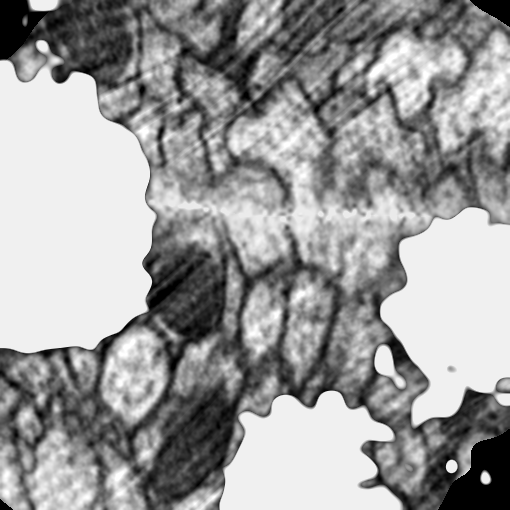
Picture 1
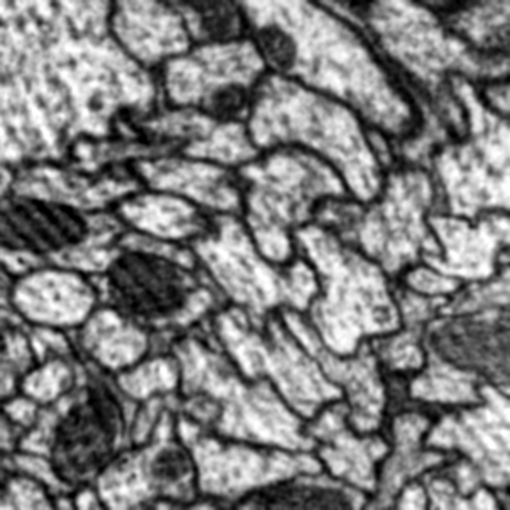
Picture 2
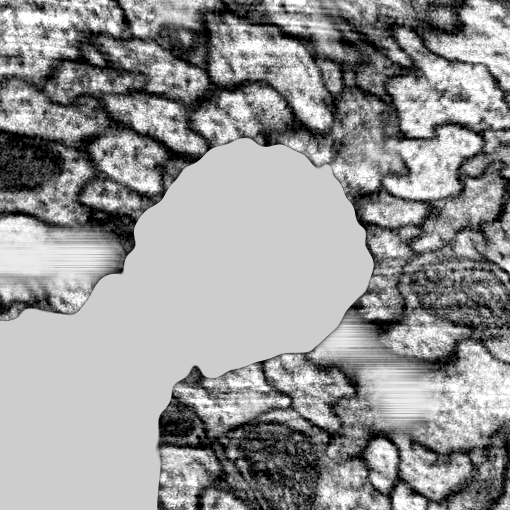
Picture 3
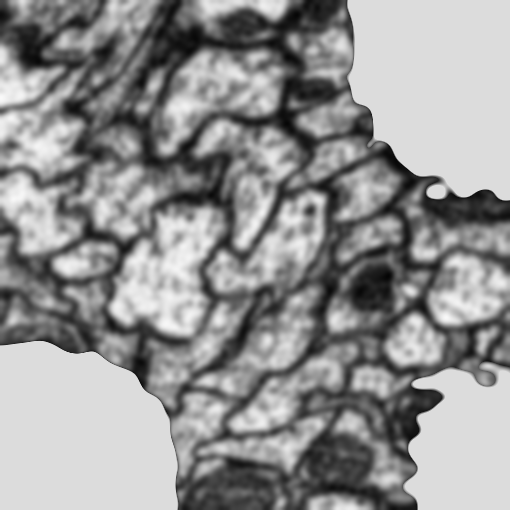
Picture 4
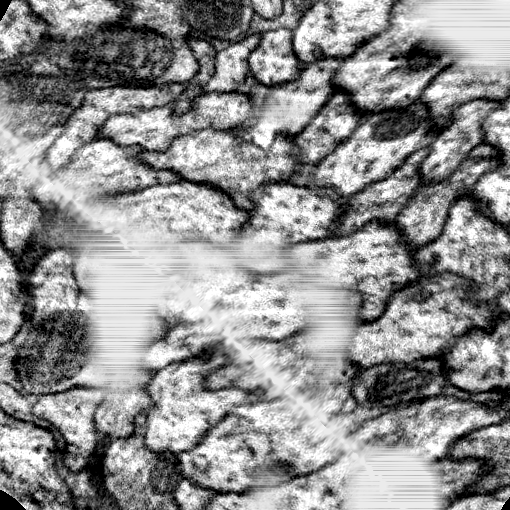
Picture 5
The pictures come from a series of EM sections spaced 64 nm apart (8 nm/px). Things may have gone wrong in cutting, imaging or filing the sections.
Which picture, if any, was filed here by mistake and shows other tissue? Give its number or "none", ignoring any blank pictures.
none

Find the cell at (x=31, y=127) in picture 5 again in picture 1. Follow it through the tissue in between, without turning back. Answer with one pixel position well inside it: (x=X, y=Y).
(x=93, y=22)

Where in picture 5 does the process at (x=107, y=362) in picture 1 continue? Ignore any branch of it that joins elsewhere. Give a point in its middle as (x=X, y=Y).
(x=335, y=23)

